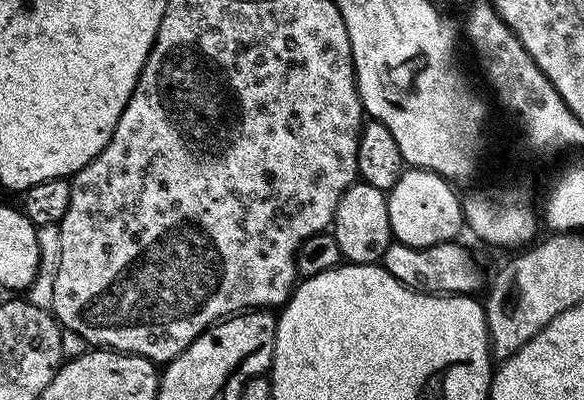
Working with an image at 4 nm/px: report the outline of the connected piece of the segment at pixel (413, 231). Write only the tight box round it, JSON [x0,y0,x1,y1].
[387,170,465,247]

